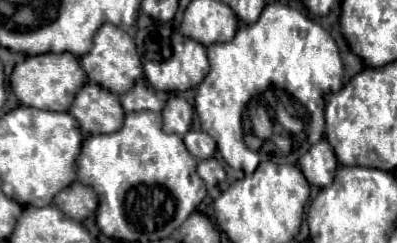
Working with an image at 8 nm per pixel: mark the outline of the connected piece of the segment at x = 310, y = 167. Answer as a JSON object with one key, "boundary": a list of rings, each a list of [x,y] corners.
{"boundary":[[[321,139],[305,155],[301,155],[299,167],[311,185],[317,185],[317,187],[331,185],[337,171],[337,159],[329,141]]]}

